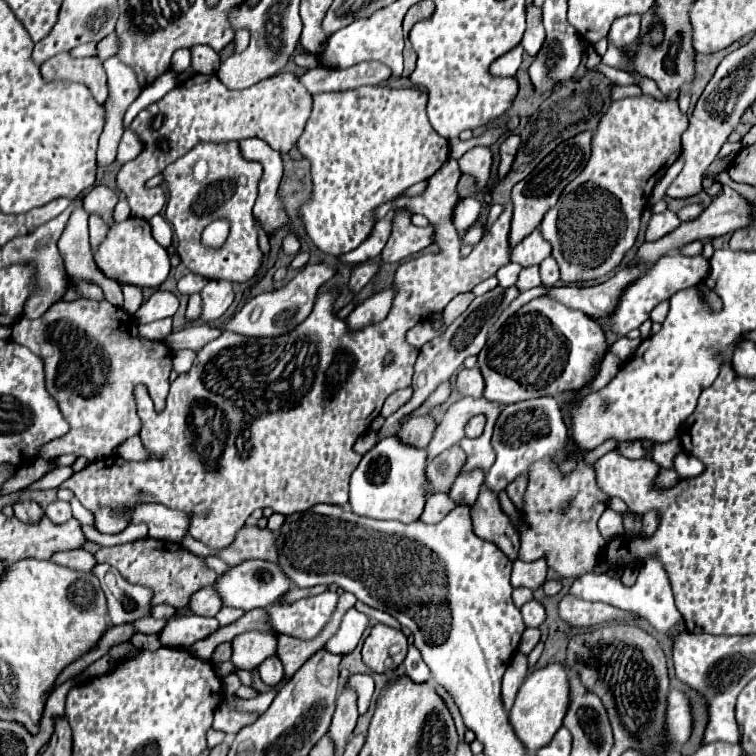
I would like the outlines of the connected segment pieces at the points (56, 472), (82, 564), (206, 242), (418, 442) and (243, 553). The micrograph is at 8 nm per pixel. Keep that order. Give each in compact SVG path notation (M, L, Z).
M65 466L65 468L53 468L53 470L49 470L45 476L41 476L37 482L33 482L29 488L21 490L21 494L23 494L23 492L29 492L29 490L57 488L57 486L59 486L63 480L67 480L71 474L73 474L73 470L71 470L69 466Z
M75 548L75 550L65 550L59 554L53 554L51 560L61 566L81 570L81 572L91 572L91 568L97 564L93 554L89 554L85 548Z
M215 220L203 231L201 242L204 246L217 250L227 240L227 234L229 234L229 224L225 220Z
M427 414L427 416L419 416L419 418L409 418L401 430L399 430L399 438L411 446L417 446L417 448L425 448L435 432L435 426L437 426L437 420L435 416Z
M257 524L241 526L239 534L231 542L231 546L217 552L217 558L227 562L229 566L239 564L245 558L259 558L277 562L275 534L269 528L259 528Z

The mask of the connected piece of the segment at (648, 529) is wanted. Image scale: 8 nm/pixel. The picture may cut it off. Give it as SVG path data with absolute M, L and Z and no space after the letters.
M645 512L643 514L643 534L645 536L649 536L649 534L653 534L655 532L655 528L657 528L657 512Z

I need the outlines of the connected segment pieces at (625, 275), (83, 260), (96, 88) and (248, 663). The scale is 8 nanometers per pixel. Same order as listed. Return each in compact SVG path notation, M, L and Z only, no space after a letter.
M627 266L621 272L617 272L613 278L593 284L593 286L551 286L547 290L547 298L561 302L569 308L583 310L585 314L593 318L601 318L611 314L611 310L617 306L619 294L625 290L627 284L631 284L641 274L639 266Z
M83 208L73 210L61 238L59 238L59 252L65 260L65 270L71 278L83 278L95 282L107 294L107 300L115 306L123 306L123 292L117 282L111 282L101 274L95 266L95 260L89 250L89 230L87 230L87 212Z
M67 52L53 56L41 66L41 76L47 82L65 80L79 82L87 86L97 102L103 102L107 96L107 80L101 60L95 58L71 58Z
M245 632L235 636L231 646L233 646L231 662L237 668L251 670L259 666L265 658L275 654L277 638L275 634L267 634L267 632Z

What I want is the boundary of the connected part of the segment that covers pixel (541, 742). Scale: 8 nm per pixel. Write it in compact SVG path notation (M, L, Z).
M549 664L541 670L533 670L523 686L519 688L517 700L509 712L509 722L515 730L515 736L523 742L529 754L535 754L539 748L547 746L555 732L561 726L561 720L569 706L569 684L567 684L567 672L563 664Z

